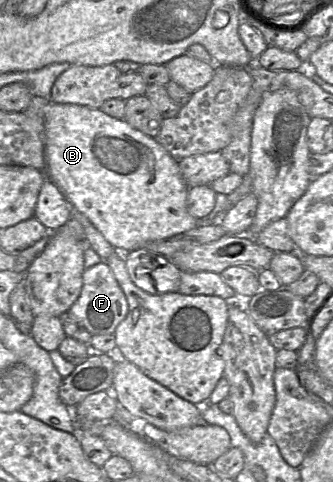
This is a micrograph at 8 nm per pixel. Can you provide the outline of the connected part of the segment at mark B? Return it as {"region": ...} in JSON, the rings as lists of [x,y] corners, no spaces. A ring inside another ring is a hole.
{"region":[[[49,101],[44,108],[43,122],[46,179],[53,181],[59,187],[72,208],[85,215],[116,250],[121,253],[128,253],[140,249],[149,242],[168,239],[199,226],[198,219],[191,216],[187,210],[189,186],[183,178],[179,160],[175,159],[156,138],[147,136],[133,128],[125,119],[116,119],[105,114],[101,109],[93,109],[76,104],[59,104]]]}

